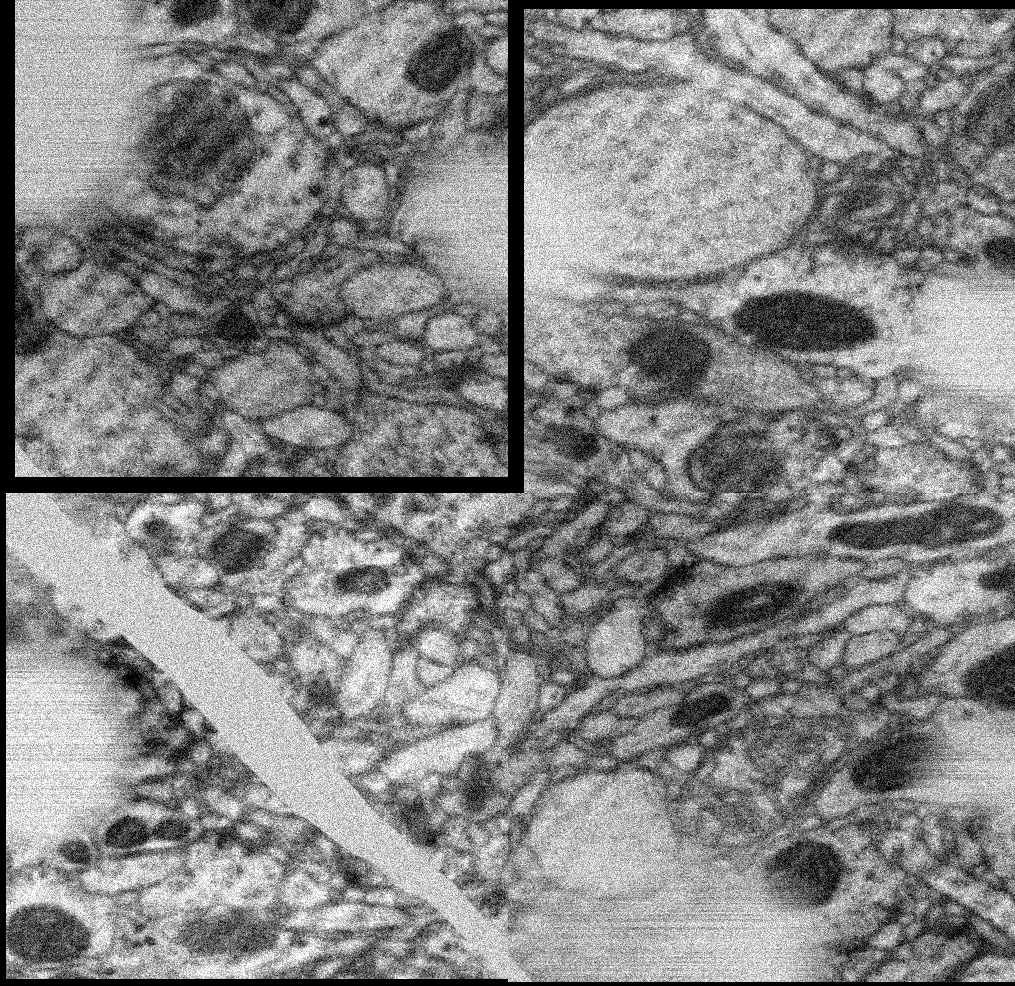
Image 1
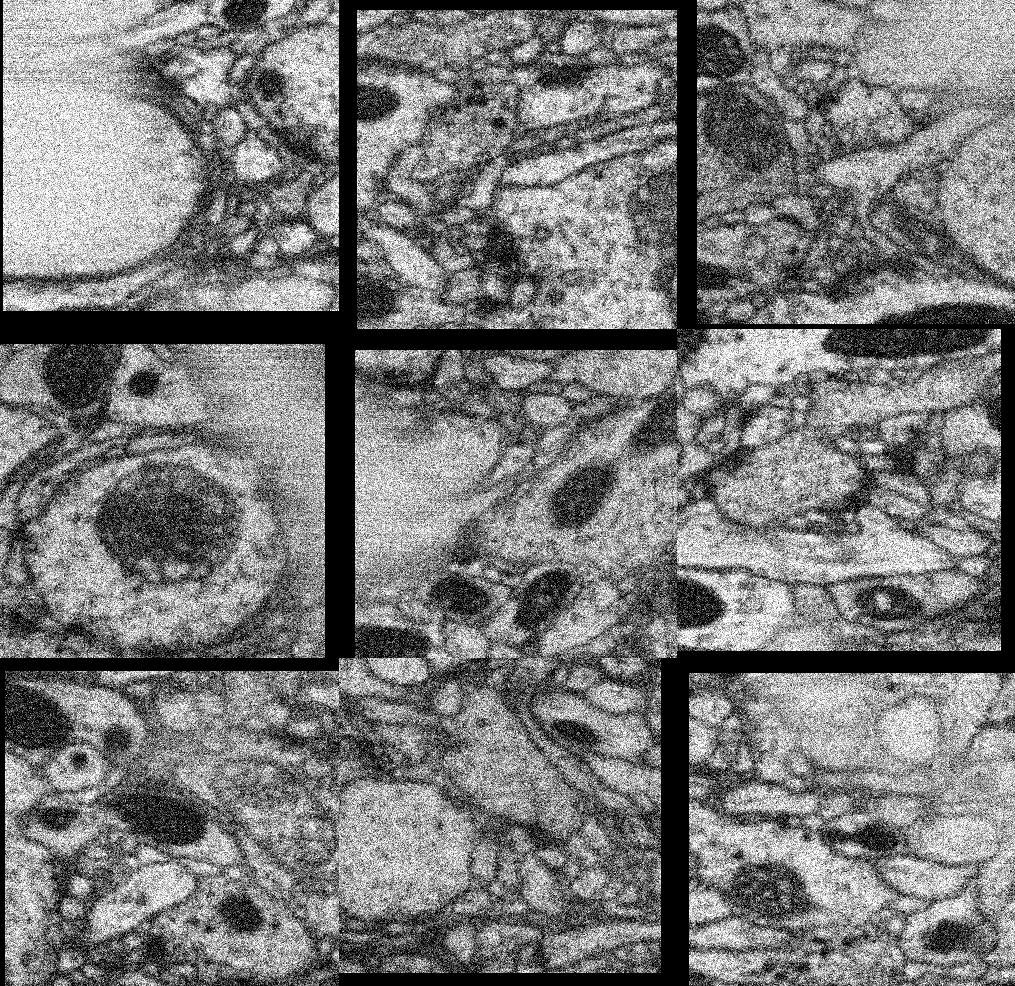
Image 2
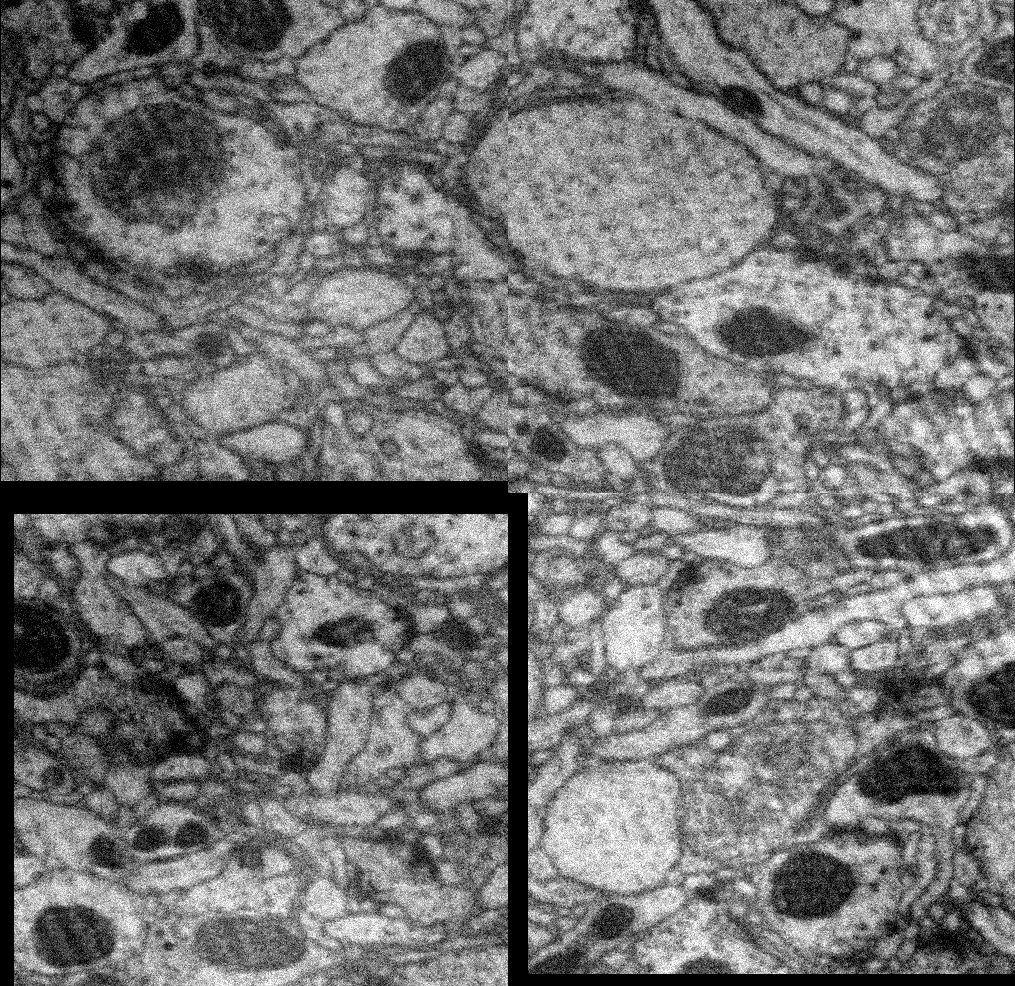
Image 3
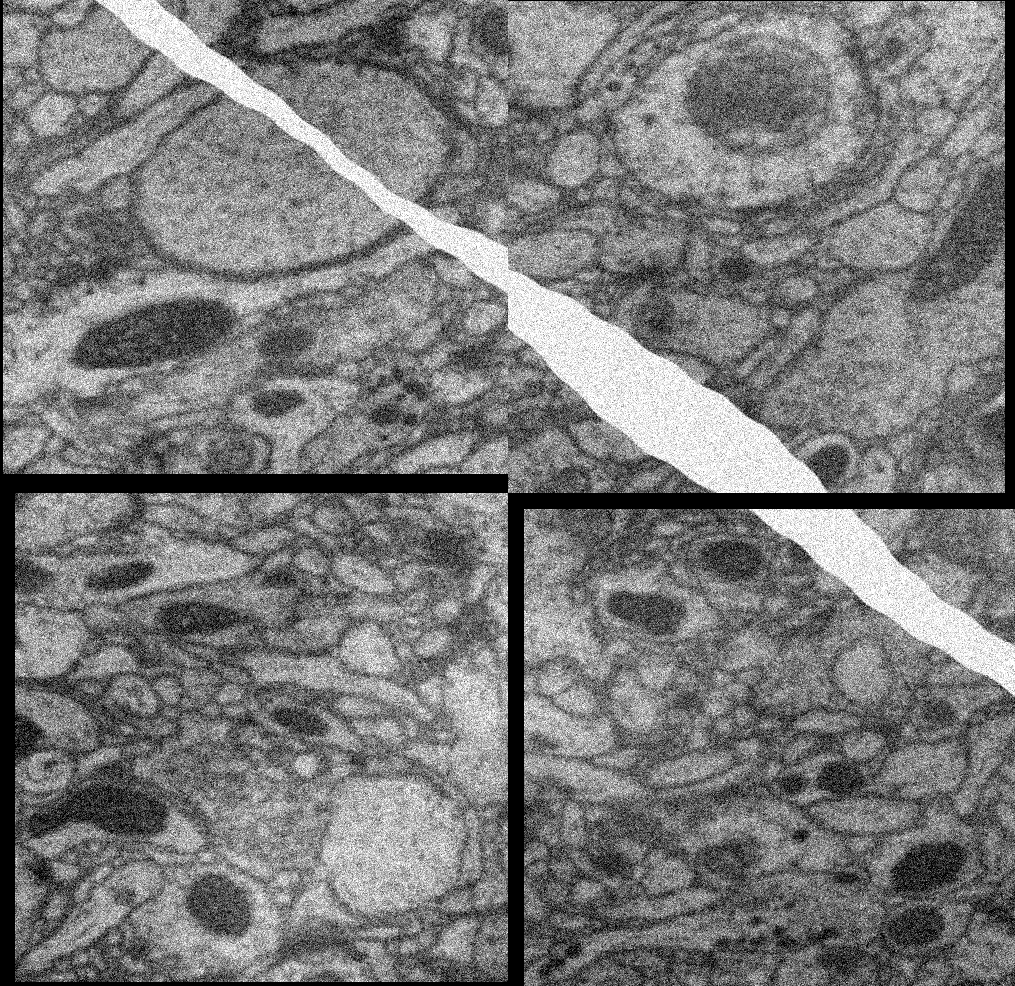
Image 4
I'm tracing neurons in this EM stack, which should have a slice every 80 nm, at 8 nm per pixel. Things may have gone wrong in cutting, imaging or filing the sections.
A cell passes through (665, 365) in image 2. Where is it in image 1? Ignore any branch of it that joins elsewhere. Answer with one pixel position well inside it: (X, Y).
(98, 299)

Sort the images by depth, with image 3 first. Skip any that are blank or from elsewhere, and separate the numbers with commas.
3, 1, 4, 2

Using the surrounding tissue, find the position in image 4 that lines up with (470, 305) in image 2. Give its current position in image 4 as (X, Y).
(407, 604)

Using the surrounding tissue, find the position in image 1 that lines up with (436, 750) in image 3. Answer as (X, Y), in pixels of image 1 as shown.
(448, 700)

